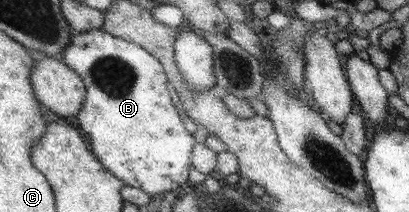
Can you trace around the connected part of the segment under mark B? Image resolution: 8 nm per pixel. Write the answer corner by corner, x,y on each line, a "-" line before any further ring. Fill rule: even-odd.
94,29
74,36
72,45
62,58
72,69
85,79
88,99
80,115
80,129
91,143
102,163
118,175
127,186
146,192
149,196
159,196
180,187
188,180
188,164
193,156
194,138
182,124
182,118
174,106
174,98
168,92
168,80
159,59
154,58
144,47
125,38
110,33
106,29

